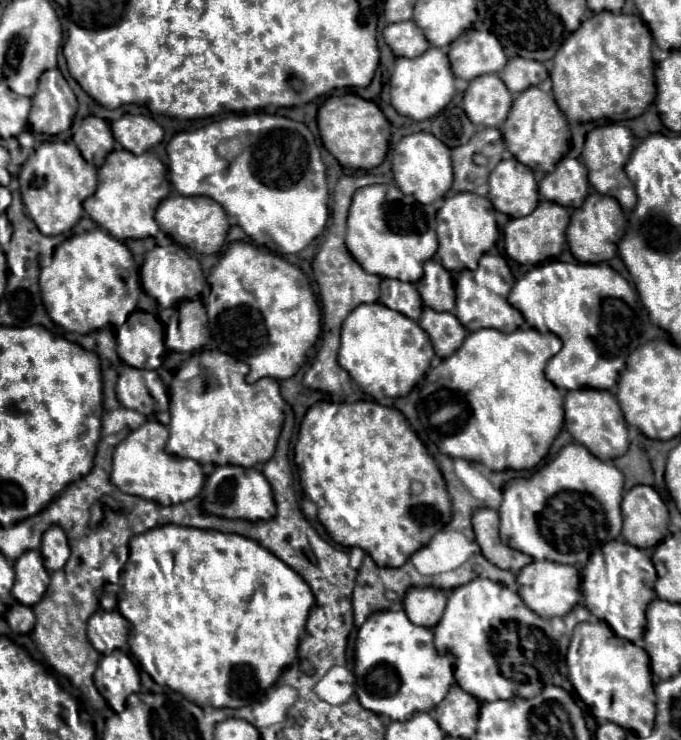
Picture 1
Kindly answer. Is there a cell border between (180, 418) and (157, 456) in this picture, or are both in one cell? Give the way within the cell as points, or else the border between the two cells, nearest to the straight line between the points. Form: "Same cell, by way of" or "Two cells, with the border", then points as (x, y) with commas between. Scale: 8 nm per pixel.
Two cells, with the border (168, 426), (170, 435), (165, 451), (171, 455), (177, 455), (177, 457), (193, 459), (193, 461), (197, 461), (197, 463), (204, 466)

